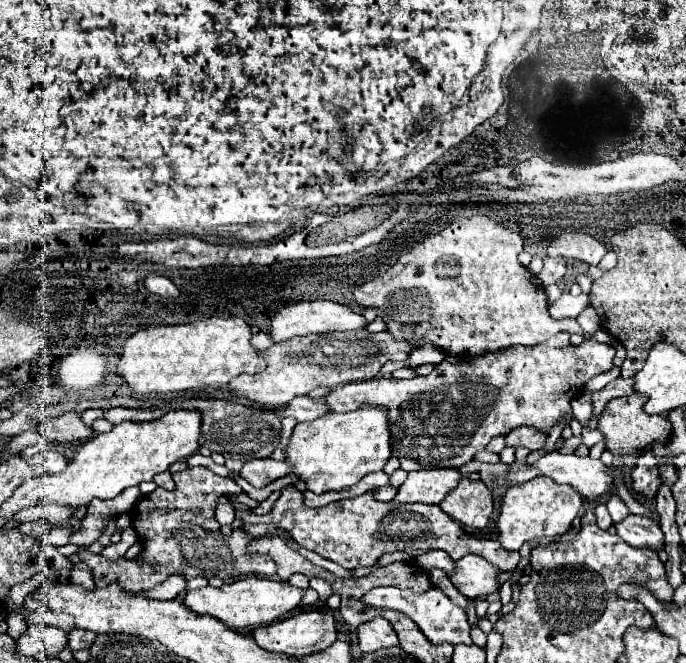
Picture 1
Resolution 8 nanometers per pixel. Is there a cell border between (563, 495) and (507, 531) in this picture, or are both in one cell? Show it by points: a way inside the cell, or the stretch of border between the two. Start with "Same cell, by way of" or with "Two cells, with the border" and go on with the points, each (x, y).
Same cell, by way of (546, 509), (508, 521)

